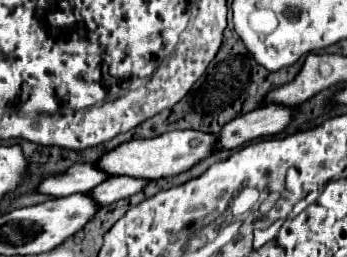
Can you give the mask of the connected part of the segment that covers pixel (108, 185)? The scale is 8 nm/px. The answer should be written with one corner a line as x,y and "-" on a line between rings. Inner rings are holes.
113,176
109,180
103,180
97,188
93,188
89,192
89,196
95,200
97,206
107,206
113,204
121,198
133,196
135,192
139,192
147,182
139,180
139,178
127,178
127,176

